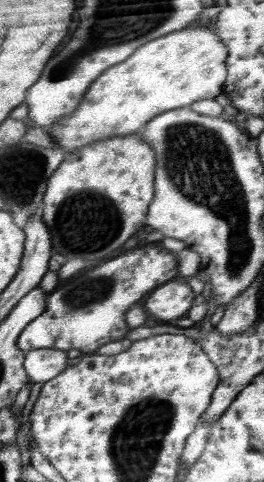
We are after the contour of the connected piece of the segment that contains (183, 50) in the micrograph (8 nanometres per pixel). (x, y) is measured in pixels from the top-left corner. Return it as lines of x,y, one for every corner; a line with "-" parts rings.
209,27
181,29
181,31
169,33
165,37
159,37
151,43
145,43
137,48
137,51
127,61
106,69
96,80
93,80
88,91
85,92
80,106
69,116
63,116
55,124
51,124
46,130
47,135
54,141
56,147
61,147
65,151
75,151
81,145
135,133
135,131
139,131
139,127
144,126
155,115
159,115
163,111
185,107
194,101
215,98
219,93
223,93
221,87
223,87
227,75
226,57
225,45
215,37
215,31

